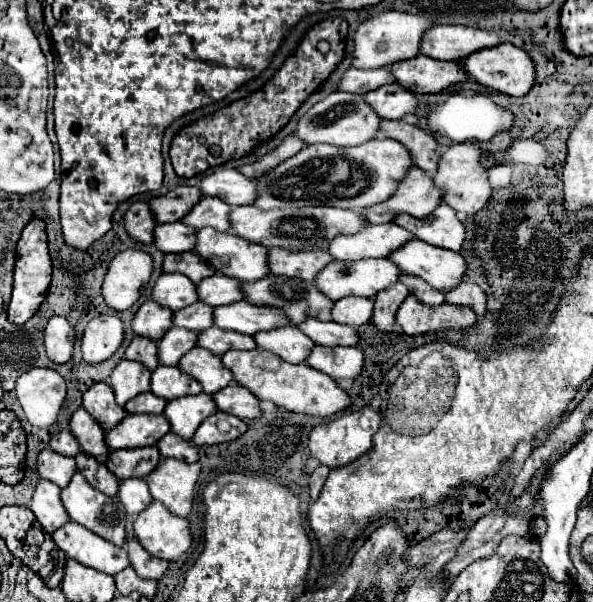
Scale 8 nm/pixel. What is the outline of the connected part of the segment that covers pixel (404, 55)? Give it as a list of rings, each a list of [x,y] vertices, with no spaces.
[[[383,12],[373,18],[367,18],[355,32],[355,52],[353,66],[355,68],[385,68],[391,62],[409,60],[419,54],[419,42],[427,28],[435,22],[423,16],[405,14],[405,12]]]

